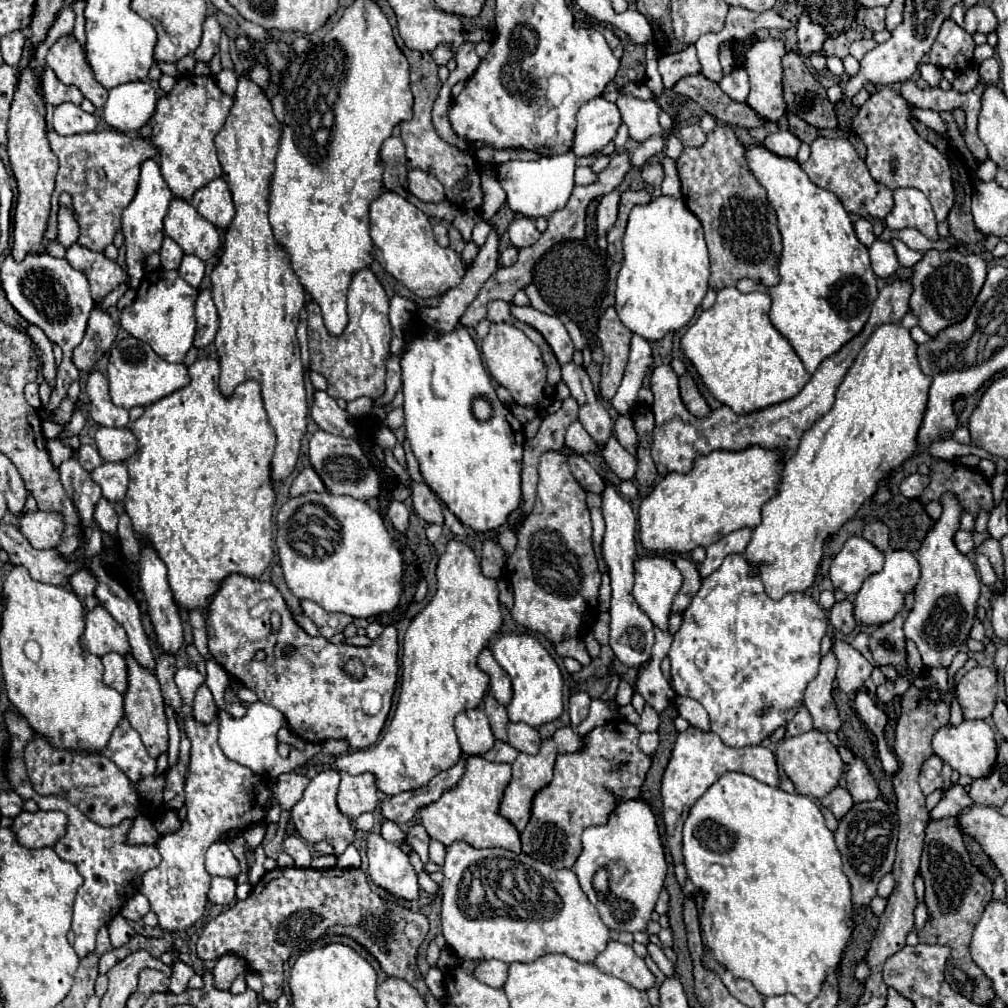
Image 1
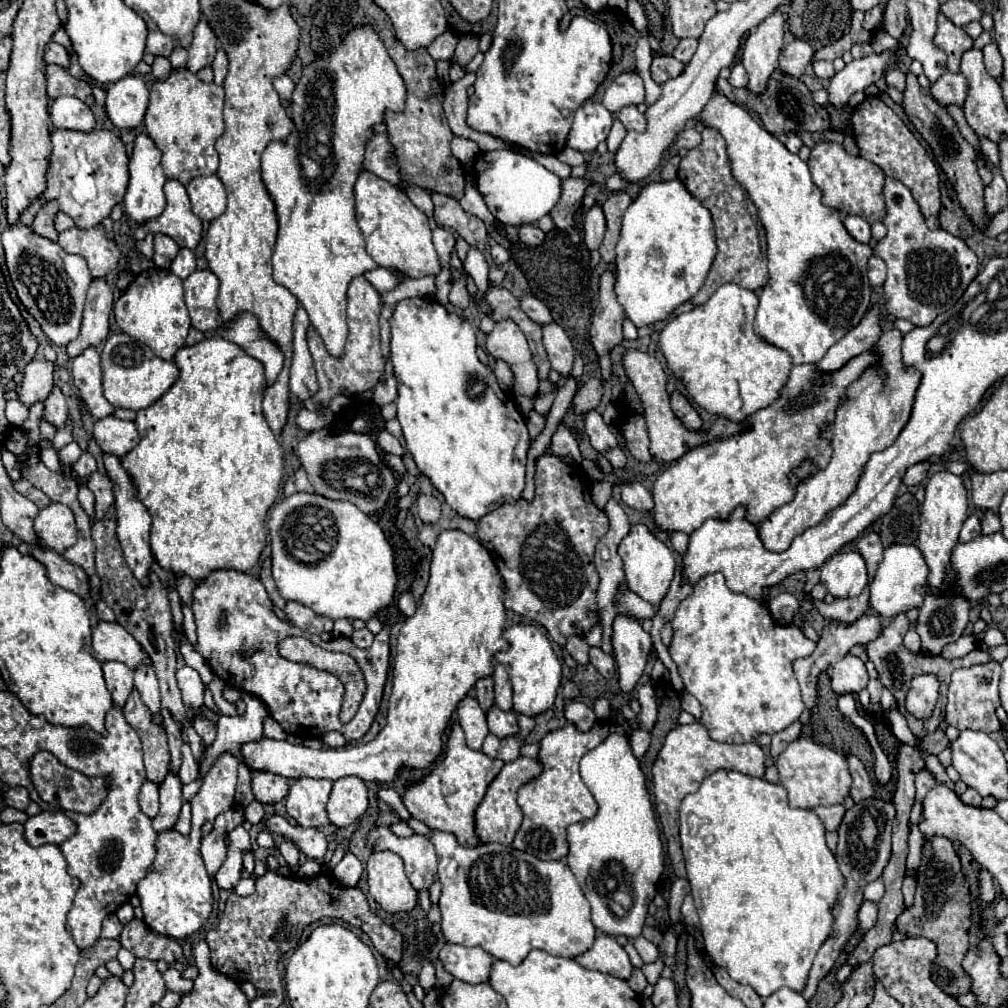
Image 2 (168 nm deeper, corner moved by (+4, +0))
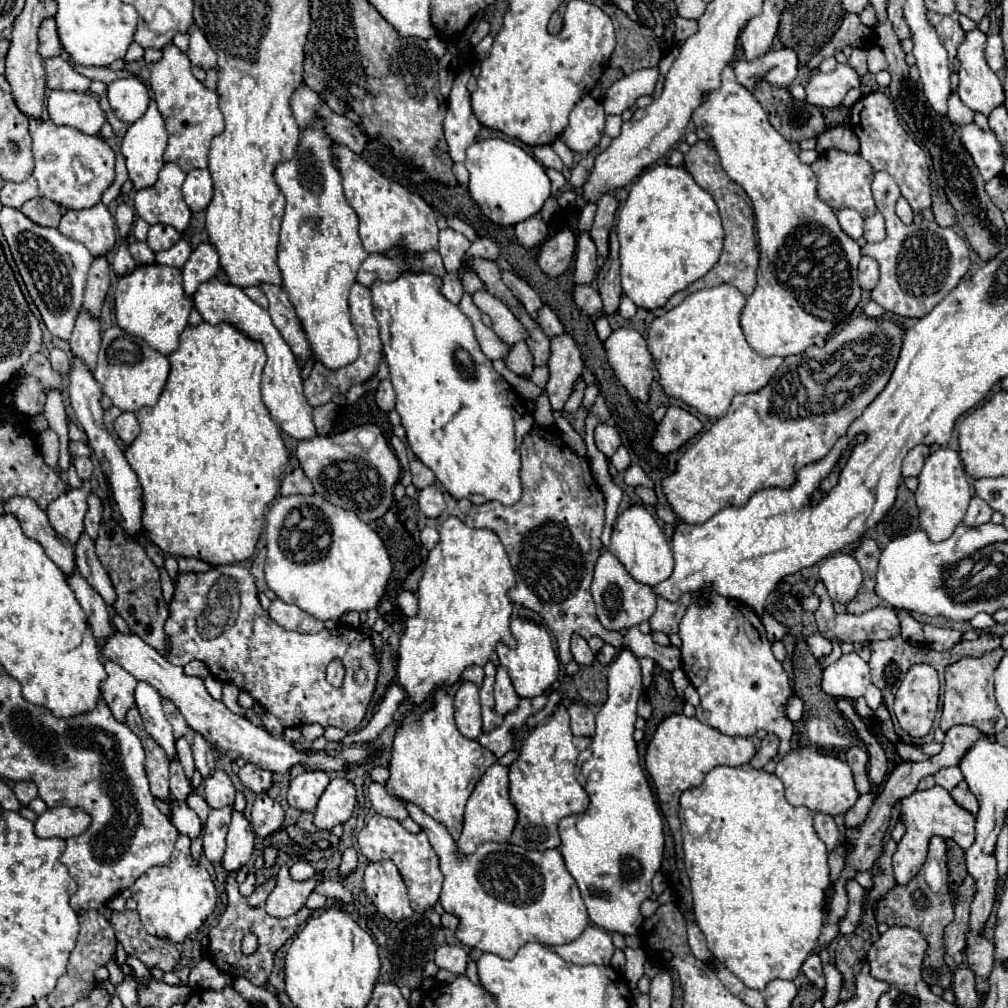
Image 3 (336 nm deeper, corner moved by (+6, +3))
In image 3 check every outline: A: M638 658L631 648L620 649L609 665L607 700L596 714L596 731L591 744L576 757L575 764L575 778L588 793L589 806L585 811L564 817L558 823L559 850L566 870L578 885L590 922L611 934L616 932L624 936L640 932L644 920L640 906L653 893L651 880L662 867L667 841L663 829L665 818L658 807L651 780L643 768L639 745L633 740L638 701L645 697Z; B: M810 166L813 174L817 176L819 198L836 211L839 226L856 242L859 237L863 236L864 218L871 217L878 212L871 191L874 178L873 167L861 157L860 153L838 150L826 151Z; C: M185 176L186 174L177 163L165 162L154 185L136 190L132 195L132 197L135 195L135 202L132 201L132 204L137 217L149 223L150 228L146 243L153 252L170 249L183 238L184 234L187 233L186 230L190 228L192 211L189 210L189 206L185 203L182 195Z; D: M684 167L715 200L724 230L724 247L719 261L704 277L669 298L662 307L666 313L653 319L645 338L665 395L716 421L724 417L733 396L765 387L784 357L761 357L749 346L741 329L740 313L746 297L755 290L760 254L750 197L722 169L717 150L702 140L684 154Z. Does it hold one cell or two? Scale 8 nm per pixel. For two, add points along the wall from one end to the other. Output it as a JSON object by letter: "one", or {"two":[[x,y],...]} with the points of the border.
{"A":"one","B":{"two":[[836,211],[844,207],[854,208],[863,218]]},"C":{"two":[[149,225],[163,222],[174,226],[184,233]]},"D":{"two":[[745,298],[734,286],[722,283],[714,286],[705,286],[691,292],[666,311]]}}

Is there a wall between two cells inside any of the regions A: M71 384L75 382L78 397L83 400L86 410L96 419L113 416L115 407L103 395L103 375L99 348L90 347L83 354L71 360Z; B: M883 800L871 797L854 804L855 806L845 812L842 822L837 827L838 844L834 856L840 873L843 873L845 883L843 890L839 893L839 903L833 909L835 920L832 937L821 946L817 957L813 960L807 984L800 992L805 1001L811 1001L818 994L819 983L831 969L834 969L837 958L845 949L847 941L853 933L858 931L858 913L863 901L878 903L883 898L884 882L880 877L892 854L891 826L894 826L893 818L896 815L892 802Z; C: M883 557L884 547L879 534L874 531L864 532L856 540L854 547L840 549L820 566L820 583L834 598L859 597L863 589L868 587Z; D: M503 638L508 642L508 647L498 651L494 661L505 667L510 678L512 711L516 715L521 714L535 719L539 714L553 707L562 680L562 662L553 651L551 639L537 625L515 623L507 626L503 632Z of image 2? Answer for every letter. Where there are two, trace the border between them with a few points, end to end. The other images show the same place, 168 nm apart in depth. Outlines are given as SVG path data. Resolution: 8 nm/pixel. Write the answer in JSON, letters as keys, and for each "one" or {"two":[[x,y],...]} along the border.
{"A":"one","B":{"two":[[879,877],[872,879],[864,887],[864,899]]},"C":{"two":[[854,546],[864,559],[867,575],[870,578]]},"D":"one"}

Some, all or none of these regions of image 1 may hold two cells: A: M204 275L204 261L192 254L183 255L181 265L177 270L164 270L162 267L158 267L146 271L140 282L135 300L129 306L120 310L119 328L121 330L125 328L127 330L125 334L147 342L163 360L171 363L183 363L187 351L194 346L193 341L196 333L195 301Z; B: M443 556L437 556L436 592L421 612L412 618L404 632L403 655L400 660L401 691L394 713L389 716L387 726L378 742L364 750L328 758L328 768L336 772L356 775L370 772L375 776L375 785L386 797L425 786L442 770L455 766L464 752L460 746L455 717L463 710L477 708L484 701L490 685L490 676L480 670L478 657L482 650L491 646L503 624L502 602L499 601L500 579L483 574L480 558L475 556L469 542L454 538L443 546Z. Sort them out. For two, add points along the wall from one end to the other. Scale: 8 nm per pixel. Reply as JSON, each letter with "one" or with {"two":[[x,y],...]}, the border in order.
{"A":{"two":[[177,270],[192,287],[197,289]]},"B":"one"}

